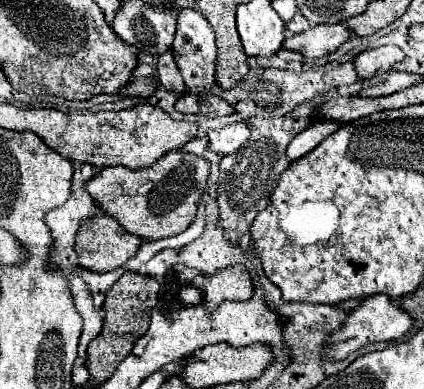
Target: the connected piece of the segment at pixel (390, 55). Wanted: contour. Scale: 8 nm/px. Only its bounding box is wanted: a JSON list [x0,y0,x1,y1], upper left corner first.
[354,45,404,79]

